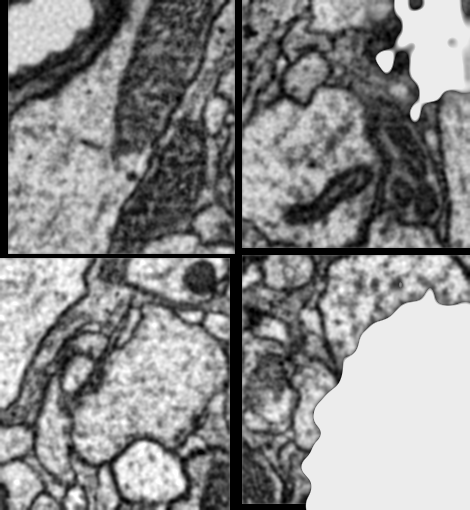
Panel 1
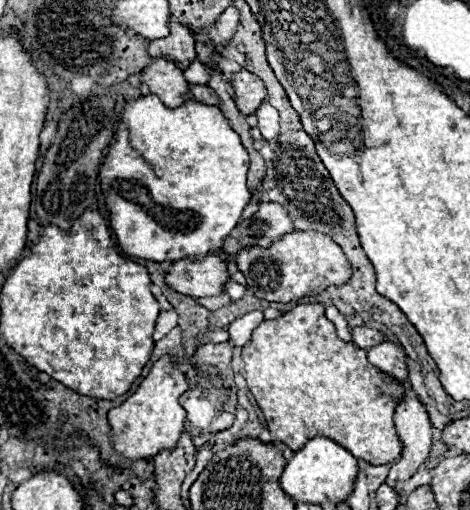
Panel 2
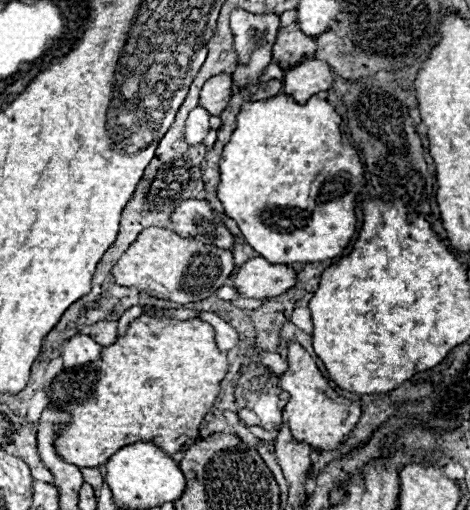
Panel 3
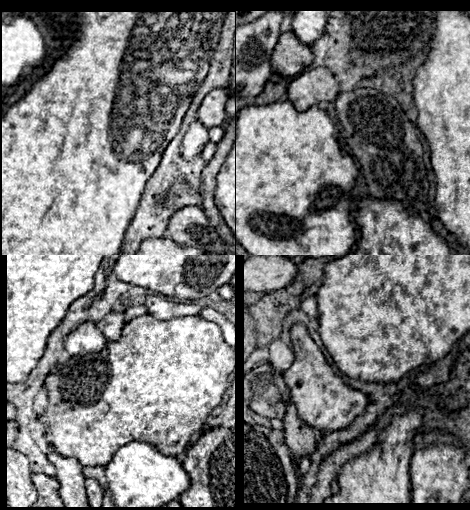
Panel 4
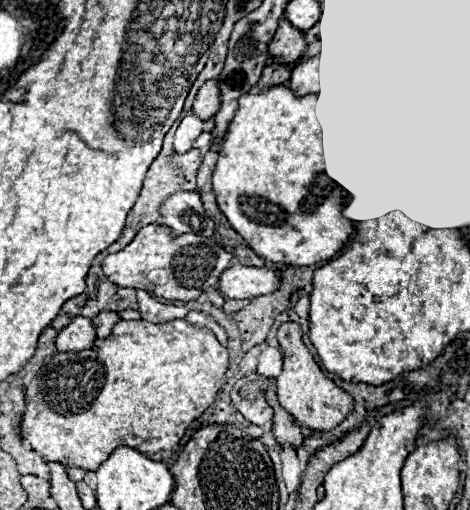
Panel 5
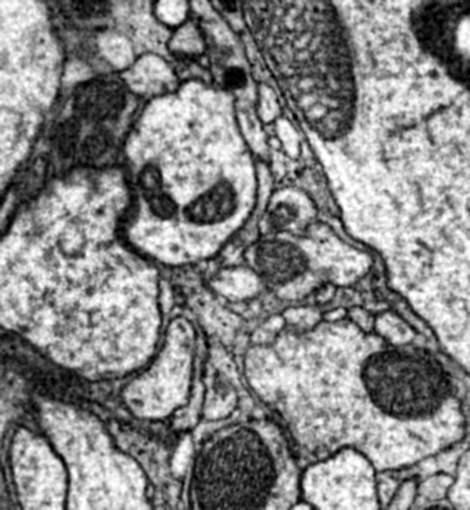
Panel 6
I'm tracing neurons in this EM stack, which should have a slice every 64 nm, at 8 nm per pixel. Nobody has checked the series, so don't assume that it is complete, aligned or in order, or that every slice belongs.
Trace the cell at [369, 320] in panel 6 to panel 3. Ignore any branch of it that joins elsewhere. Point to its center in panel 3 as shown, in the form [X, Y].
[106, 333]

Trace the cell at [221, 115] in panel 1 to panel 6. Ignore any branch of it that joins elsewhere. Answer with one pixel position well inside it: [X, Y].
[282, 129]

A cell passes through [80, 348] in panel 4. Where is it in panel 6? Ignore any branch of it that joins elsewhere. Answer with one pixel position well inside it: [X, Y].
[396, 333]

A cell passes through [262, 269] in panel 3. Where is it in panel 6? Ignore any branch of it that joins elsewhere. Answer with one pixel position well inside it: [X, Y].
[237, 284]

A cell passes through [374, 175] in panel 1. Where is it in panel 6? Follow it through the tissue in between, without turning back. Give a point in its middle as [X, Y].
[192, 182]

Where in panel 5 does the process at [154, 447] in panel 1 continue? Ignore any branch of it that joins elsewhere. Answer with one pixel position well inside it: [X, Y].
[130, 485]

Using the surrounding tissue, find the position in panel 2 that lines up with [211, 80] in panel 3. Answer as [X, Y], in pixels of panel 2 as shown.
[258, 80]

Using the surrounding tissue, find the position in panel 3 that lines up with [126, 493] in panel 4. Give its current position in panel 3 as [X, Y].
[119, 496]

